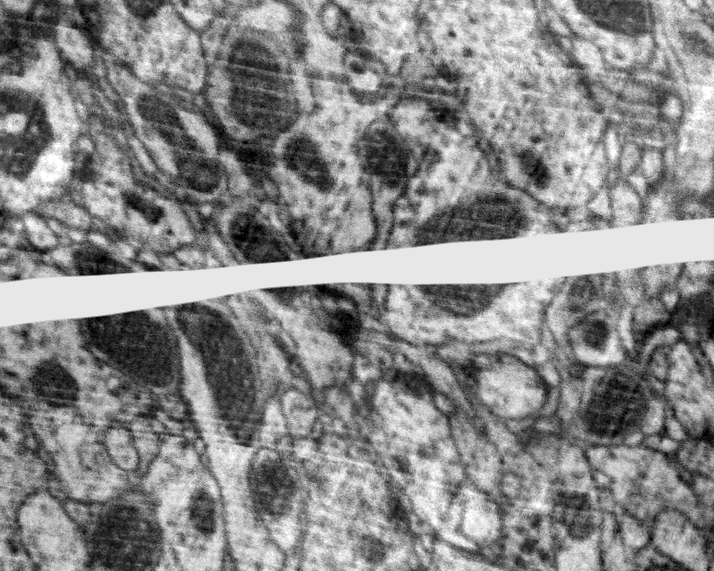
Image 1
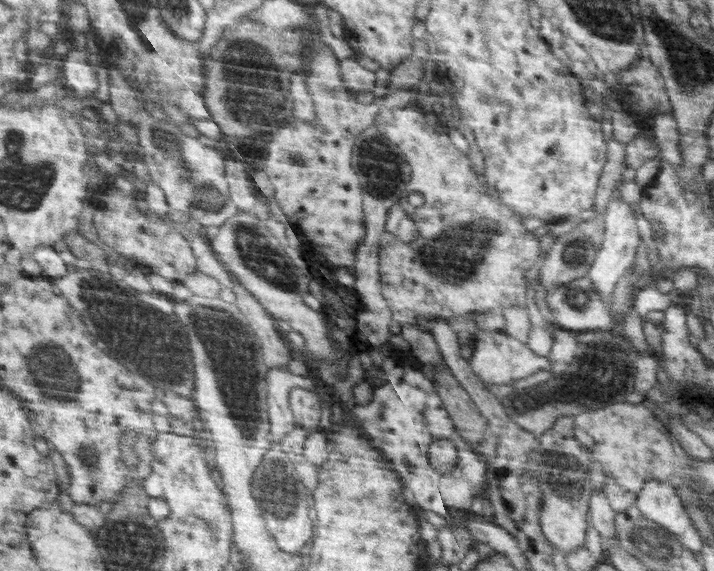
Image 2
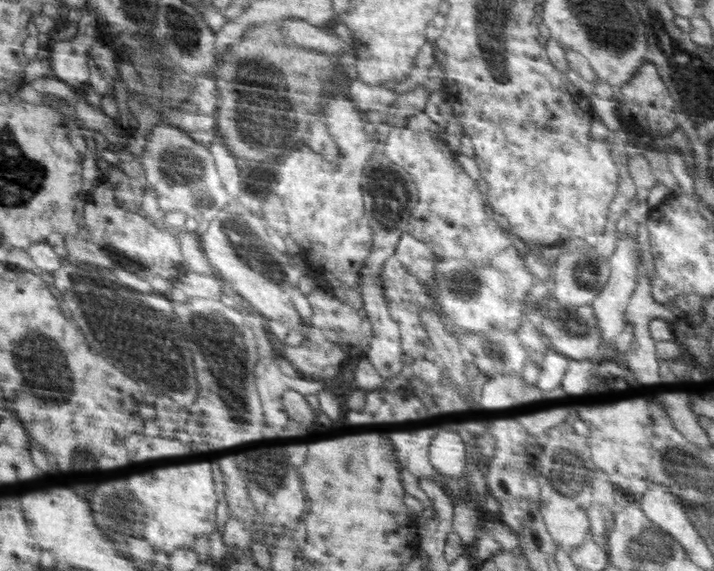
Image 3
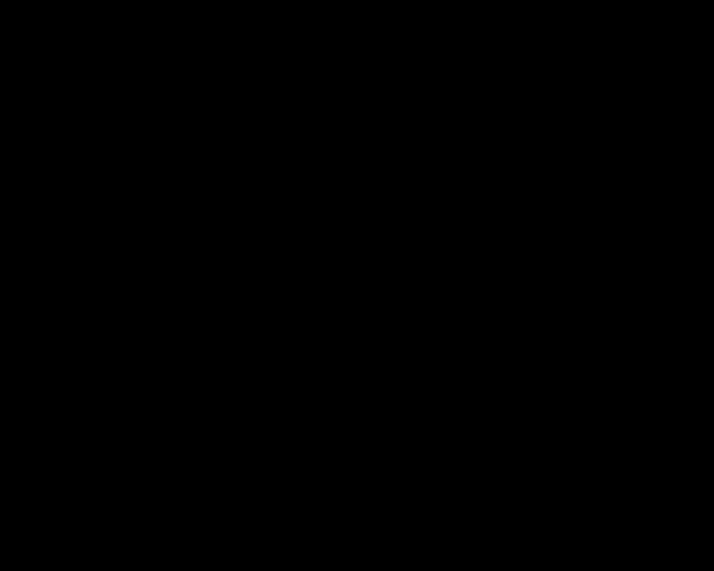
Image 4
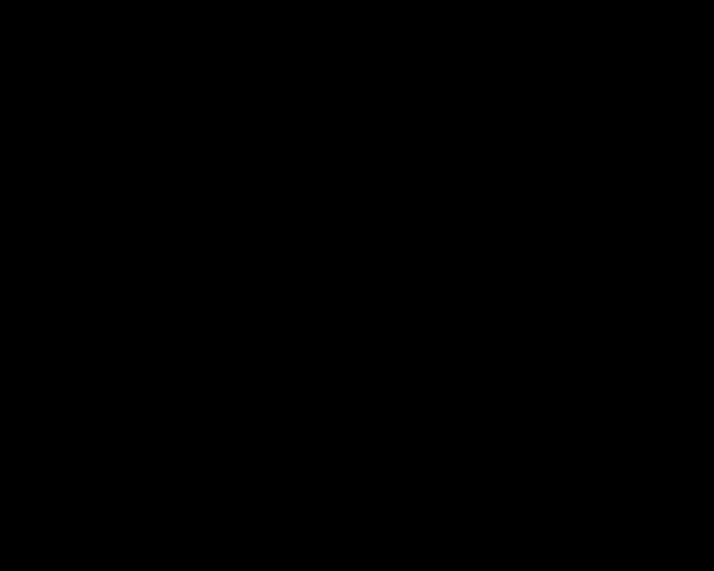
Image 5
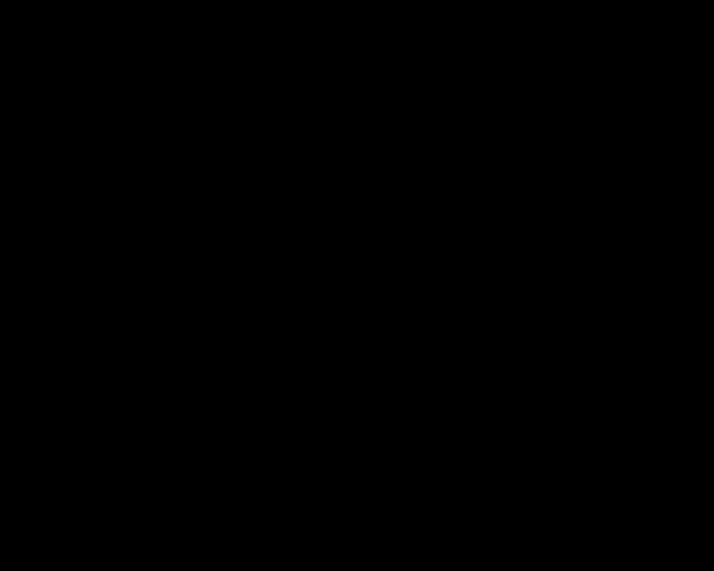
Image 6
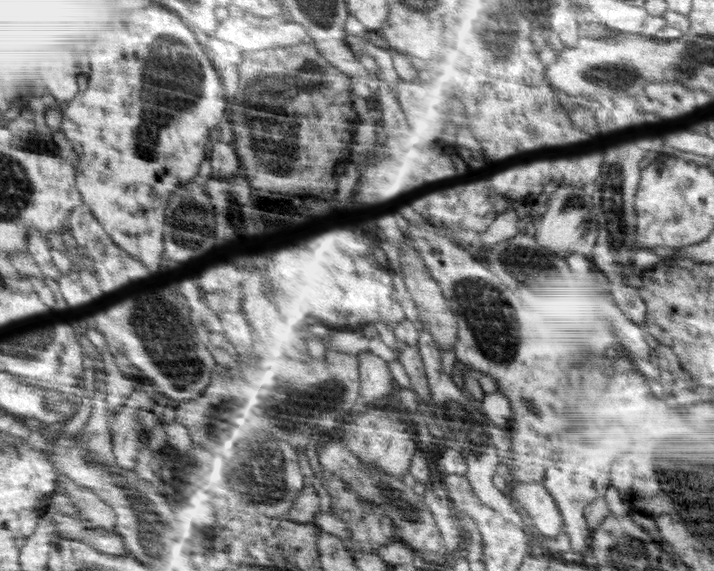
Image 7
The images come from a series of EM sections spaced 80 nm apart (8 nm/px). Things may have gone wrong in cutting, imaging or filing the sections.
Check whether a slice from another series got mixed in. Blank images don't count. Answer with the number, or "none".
none

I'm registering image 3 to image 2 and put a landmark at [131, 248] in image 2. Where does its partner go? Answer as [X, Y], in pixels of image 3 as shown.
[124, 243]

